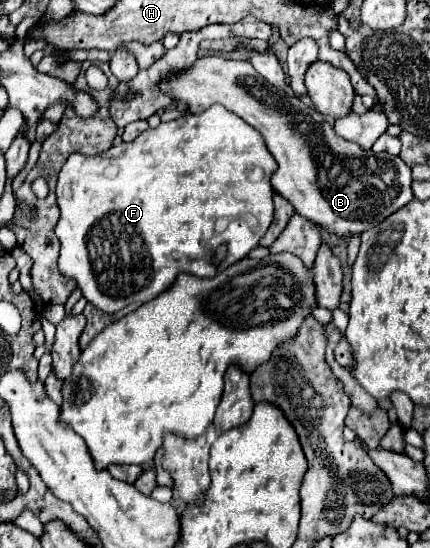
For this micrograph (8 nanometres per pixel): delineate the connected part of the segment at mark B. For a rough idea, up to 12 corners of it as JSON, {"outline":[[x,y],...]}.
{"outline":[[200,56],[160,90],[264,136],[274,190],[334,234],[414,200],[400,156],[342,140],[306,94]]}

